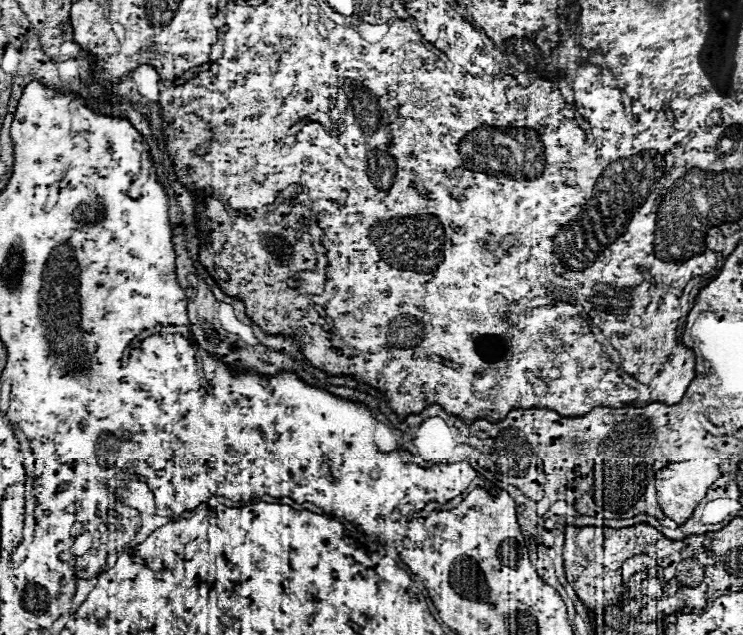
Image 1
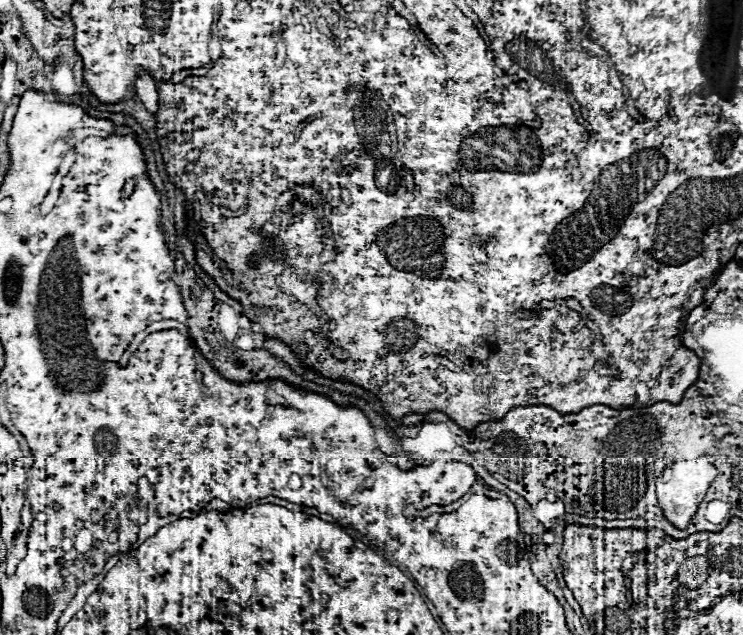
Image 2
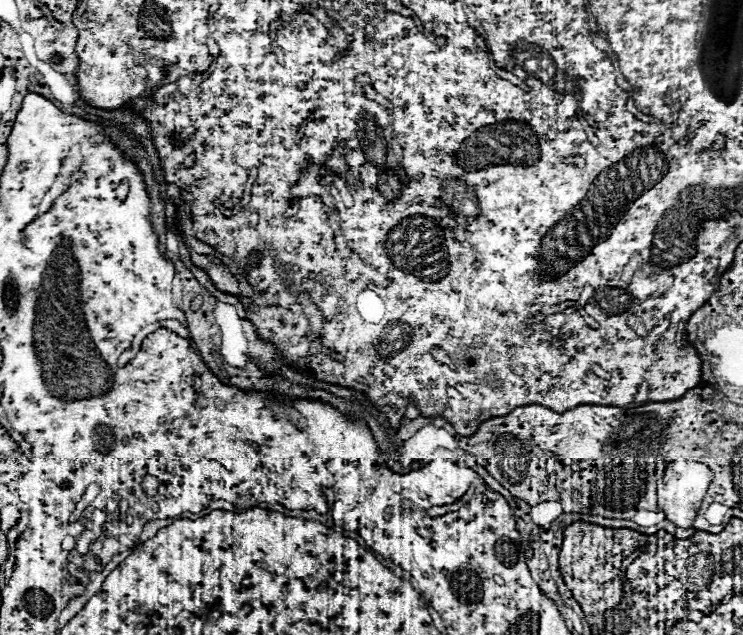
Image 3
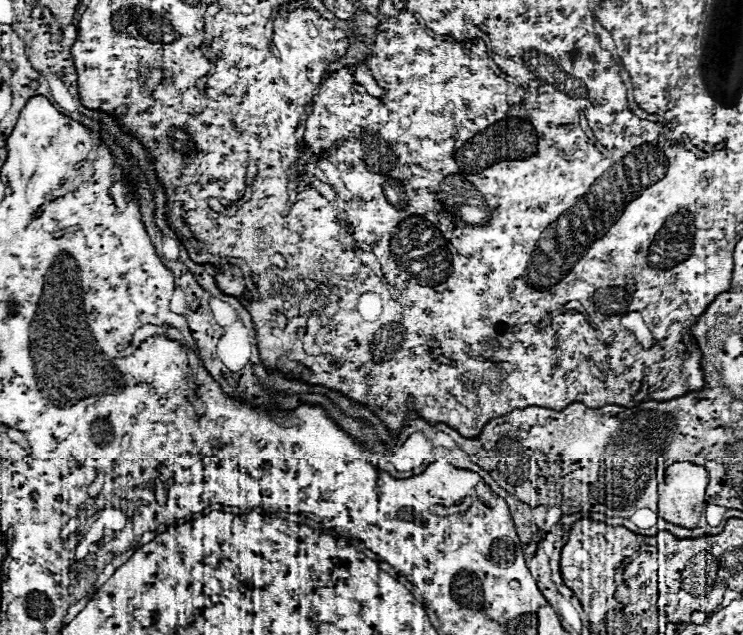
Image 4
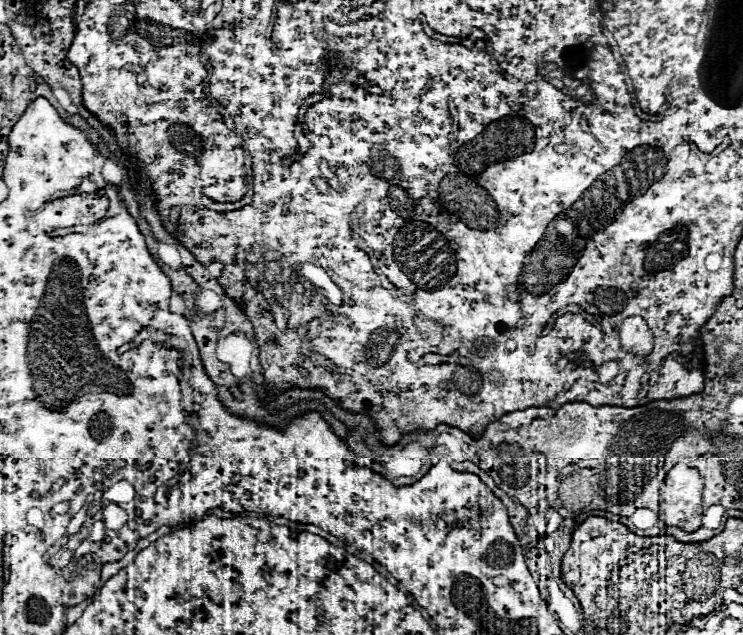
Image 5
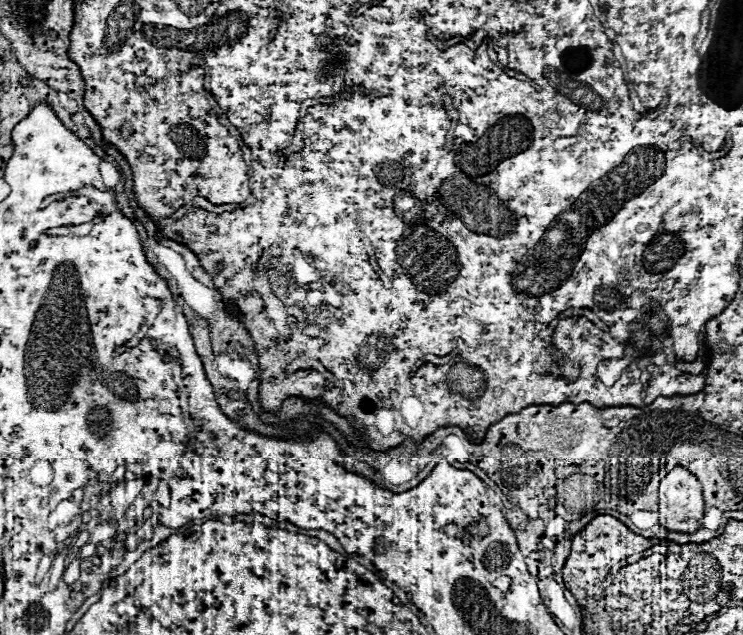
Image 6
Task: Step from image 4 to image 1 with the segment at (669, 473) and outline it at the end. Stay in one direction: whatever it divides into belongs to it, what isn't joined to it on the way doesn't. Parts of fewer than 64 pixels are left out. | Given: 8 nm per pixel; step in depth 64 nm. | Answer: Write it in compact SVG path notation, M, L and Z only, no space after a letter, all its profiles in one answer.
M704 450L704 456L696 462L674 462L666 468L662 468L656 474L656 490L658 490L658 504L662 512L674 520L678 526L686 524L686 520L692 516L694 508L700 504L700 500L706 496L706 490L710 484L720 476L718 470L720 454L714 450Z

